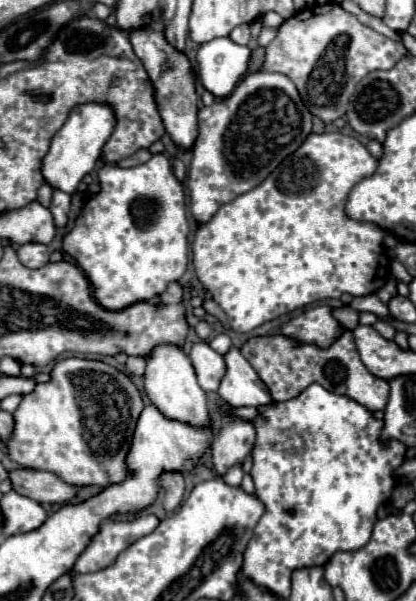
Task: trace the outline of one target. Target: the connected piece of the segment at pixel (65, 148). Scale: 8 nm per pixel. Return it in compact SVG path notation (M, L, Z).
M90 103L90 105L80 105L76 107L70 117L66 119L64 127L54 135L50 149L46 157L42 159L42 175L46 183L52 189L60 189L66 193L74 193L78 183L84 179L86 173L90 173L100 157L100 151L108 137L114 131L114 113L108 105L102 103Z

